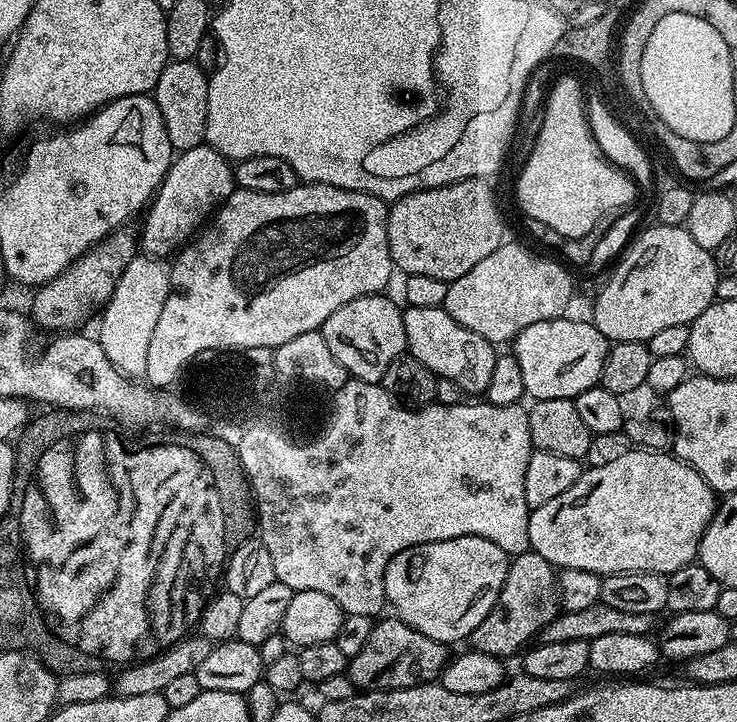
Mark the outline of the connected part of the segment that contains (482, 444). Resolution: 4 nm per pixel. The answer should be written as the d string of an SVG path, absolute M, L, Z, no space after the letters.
M350 378L342 387L335 389L335 399L338 402L339 409L336 411L335 423L332 424L333 433L328 439L328 443L322 446L312 445L312 452L304 452L304 450L290 450L286 454L266 454L266 446L262 446L262 440L244 440L244 443L238 448L240 464L244 468L244 475L248 478L248 487L252 490L254 497L254 507L258 517L258 538L266 546L266 551L270 553L271 560L274 561L274 574L277 580L281 580L286 586L290 586L293 592L301 592L302 590L318 590L322 594L334 598L334 602L338 602L338 606L347 615L362 614L363 616L379 617L383 608L386 608L384 598L384 571L390 561L398 555L402 550L413 548L419 544L429 544L430 542L438 542L439 540L449 540L450 538L462 538L463 536L477 536L478 538L486 538L486 542L494 542L494 546L498 546L509 557L520 556L522 553L529 551L528 546L528 513L530 511L526 502L526 462L530 462L532 453L532 439L530 438L530 422L528 421L528 413L520 404L511 404L510 406L494 406L487 402L479 402L480 404L440 404L441 402L433 402L426 408L411 409L400 401L394 399L380 384L371 384L365 380L357 380Z

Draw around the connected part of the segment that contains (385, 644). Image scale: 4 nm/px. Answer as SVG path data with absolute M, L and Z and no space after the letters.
M377 619L373 623L366 646L362 646L362 650L358 650L358 654L351 656L348 661L346 675L352 685L360 692L384 692L387 688L409 688L433 683L449 659L449 649L434 638L426 638L426 634L414 630L404 620L384 619Z

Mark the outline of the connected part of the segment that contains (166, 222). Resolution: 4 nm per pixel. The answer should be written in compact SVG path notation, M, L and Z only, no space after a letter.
M205 142L179 153L168 167L160 189L143 213L144 225L138 228L139 247L149 256L161 258L179 253L180 249L201 231L205 221L233 190L233 165L217 148L211 148Z

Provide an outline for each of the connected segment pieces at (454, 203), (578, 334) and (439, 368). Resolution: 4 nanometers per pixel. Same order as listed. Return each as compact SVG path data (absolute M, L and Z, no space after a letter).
M484 178L479 180L459 180L441 188L427 188L421 192L411 192L395 201L388 210L388 241L390 242L390 254L392 255L393 265L399 271L401 268L401 273L410 276L426 274L429 278L442 278L451 282L462 278L462 274L466 274L466 270L471 270L474 266L478 266L478 262L482 262L482 258L486 258L486 254L494 254L494 250L498 250L501 244L505 243L506 236L504 236L504 224L500 221L500 212L496 209L496 200L492 197L492 188L488 184L491 183Z
M557 318L526 326L526 330L519 332L511 341L510 352L515 356L518 366L522 366L524 390L529 397L532 396L533 401L550 398L575 400L582 390L599 385L609 347L610 342L595 324Z
M414 306L403 309L406 326L407 351L422 366L426 366L441 381L453 380L464 392L482 394L486 386L490 386L490 377L494 374L494 362L497 349L482 334L474 334L474 330L466 330L466 326L458 326L448 311L441 307Z

